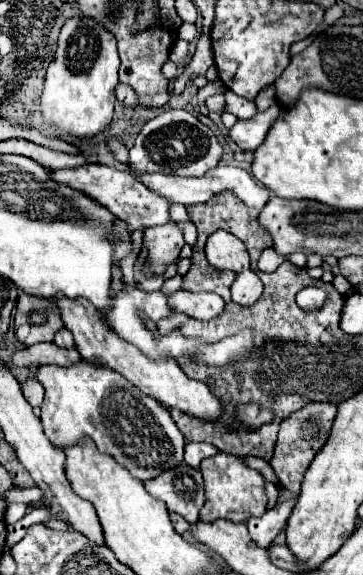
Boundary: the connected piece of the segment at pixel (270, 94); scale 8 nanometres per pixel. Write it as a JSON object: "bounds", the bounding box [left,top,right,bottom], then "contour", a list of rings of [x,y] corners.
{"bounds":[255,86,275,110],"contour":[[[273,86],[263,88],[263,90],[257,94],[255,104],[257,104],[257,110],[265,110],[267,106],[275,104],[275,88],[273,88]]]}

